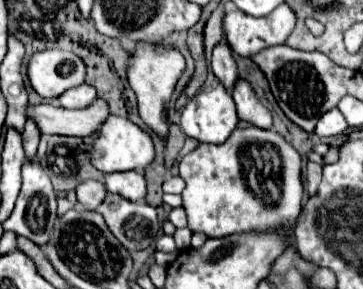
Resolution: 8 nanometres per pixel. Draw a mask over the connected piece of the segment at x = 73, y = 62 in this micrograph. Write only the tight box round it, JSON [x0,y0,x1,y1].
[28,49,86,97]

